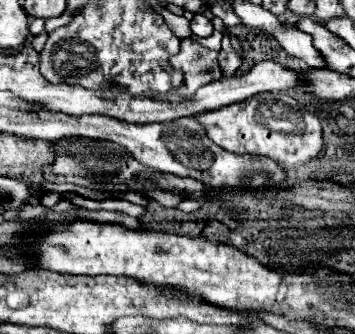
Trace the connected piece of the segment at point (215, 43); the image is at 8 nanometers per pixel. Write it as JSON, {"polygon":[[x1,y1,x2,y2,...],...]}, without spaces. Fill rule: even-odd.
{"polygon":[[214,30,213,34,207,38,196,38,196,41,203,46,216,51,219,51,221,48,221,40,222,34,217,30]]}

